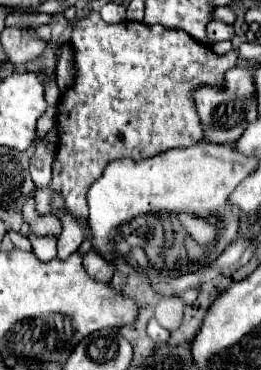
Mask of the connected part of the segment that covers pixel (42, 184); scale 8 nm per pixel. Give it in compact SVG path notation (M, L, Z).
M45 135L43 138L37 141L31 158L29 171L36 187L45 188L49 185L49 181L52 177L52 163L53 155L46 147L48 136Z

